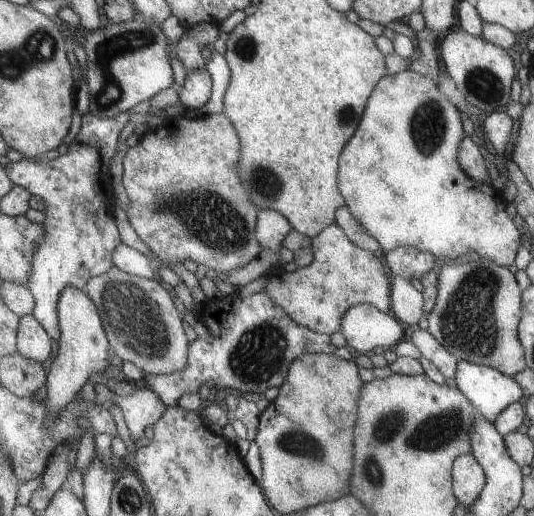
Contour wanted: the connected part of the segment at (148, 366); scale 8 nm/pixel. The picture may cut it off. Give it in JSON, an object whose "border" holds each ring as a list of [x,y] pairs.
{"border":[[[115,265],[106,273],[91,278],[82,291],[87,292],[102,316],[117,362],[130,362],[145,374],[175,374],[188,365],[188,339],[174,299],[158,279],[141,278],[120,271]]]}

